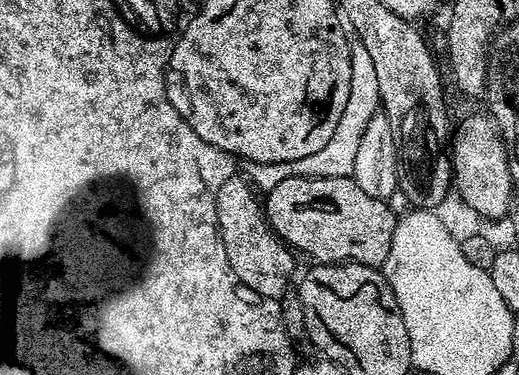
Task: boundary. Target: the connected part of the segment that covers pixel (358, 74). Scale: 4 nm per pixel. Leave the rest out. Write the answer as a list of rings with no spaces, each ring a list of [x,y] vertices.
[[[353,44],[350,51],[350,96],[346,99],[346,111],[342,115],[342,119],[338,119],[338,127],[334,127],[334,135],[330,135],[326,147],[314,151],[314,155],[306,155],[306,159],[294,159],[290,163],[245,161],[242,169],[247,180],[257,190],[267,191],[278,187],[278,183],[282,183],[282,179],[291,177],[351,177],[354,171],[354,158],[357,155],[362,135],[366,131],[366,126],[370,124],[370,119],[374,119],[374,115],[380,108],[378,74],[374,71],[374,63],[370,60],[370,54],[364,45]]]

